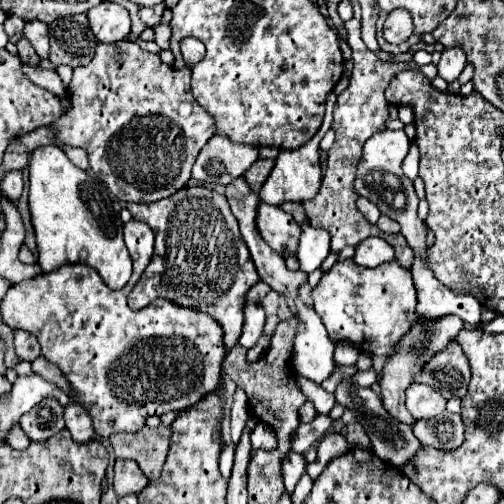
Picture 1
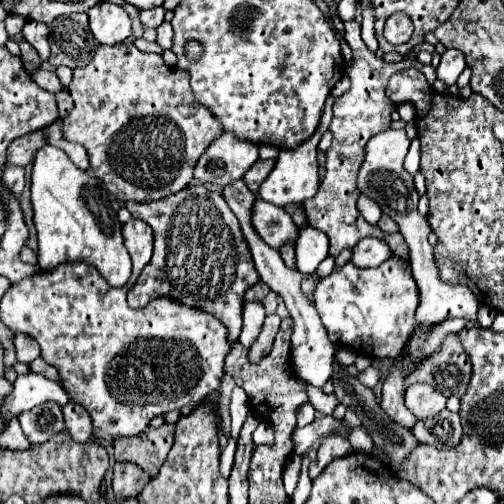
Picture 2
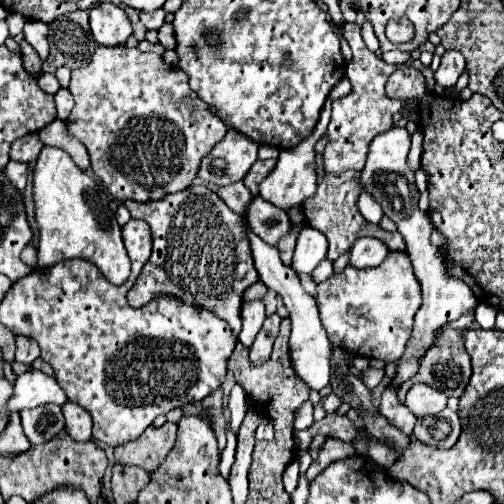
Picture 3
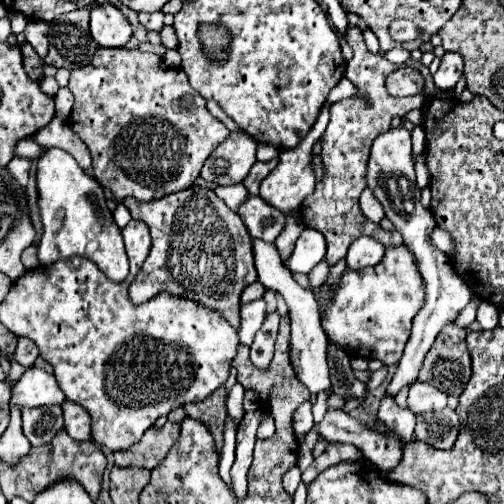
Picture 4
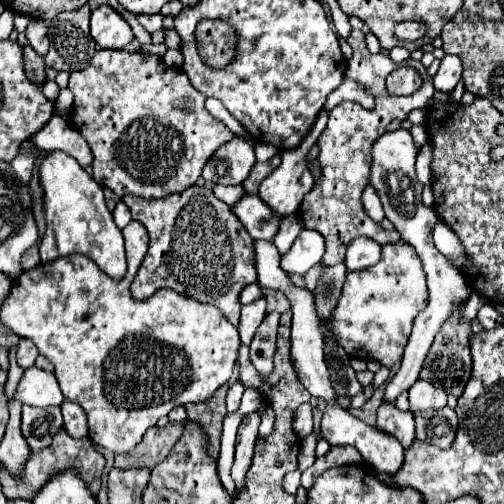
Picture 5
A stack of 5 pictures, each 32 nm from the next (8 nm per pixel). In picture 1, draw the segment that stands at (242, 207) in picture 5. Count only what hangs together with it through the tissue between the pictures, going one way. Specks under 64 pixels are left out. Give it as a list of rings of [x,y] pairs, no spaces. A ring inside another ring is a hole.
[[[260,202],[256,226],[260,236],[266,240],[266,244],[278,252],[280,256],[286,254],[298,254],[298,240],[300,240],[300,226],[298,222],[286,214],[278,206],[270,206]]]

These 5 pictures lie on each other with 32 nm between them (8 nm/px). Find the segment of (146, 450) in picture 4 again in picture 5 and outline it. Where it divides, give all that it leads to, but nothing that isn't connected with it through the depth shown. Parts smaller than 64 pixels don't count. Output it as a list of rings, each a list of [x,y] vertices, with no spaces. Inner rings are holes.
[[[168,422],[164,428],[150,428],[142,442],[130,450],[128,454],[116,454],[116,468],[154,468],[156,464],[160,464],[168,452],[172,450],[172,446],[178,442],[178,438],[182,436],[184,430],[184,422],[180,424],[172,424]]]

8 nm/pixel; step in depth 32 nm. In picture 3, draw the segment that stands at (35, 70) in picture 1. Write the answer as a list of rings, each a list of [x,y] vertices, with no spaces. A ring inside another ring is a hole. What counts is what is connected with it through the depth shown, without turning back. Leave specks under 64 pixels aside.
[[[40,72],[40,74],[36,76],[36,84],[38,84],[42,90],[50,92],[50,94],[56,94],[56,92],[60,90],[60,84],[58,84],[58,80],[56,80],[56,76],[54,76],[54,74]]]

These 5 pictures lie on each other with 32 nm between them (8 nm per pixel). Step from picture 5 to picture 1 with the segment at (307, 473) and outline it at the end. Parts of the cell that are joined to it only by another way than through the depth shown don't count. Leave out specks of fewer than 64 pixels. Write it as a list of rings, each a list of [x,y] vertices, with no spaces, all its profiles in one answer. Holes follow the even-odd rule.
[[[328,432],[328,434],[322,438],[322,442],[318,444],[318,458],[316,458],[312,464],[308,464],[308,468],[306,468],[308,476],[310,476],[312,480],[316,480],[318,474],[324,470],[324,466],[326,466],[332,458],[336,458],[336,456],[348,452],[348,450],[350,450],[350,444],[346,442],[346,438],[344,438],[340,432]]]

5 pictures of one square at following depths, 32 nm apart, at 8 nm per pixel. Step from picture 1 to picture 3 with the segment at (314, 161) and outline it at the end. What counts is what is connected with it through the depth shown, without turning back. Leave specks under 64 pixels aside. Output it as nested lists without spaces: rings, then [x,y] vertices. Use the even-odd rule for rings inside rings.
[[[328,98],[324,102],[324,108],[320,112],[320,120],[318,120],[318,126],[314,128],[312,136],[308,136],[308,140],[302,140],[296,148],[292,150],[280,150],[280,158],[278,158],[278,164],[276,168],[268,174],[268,178],[260,184],[260,196],[268,202],[272,202],[274,206],[282,208],[282,210],[288,210],[292,206],[298,206],[302,204],[306,198],[314,196],[316,192],[316,186],[318,186],[318,176],[316,176],[316,152],[314,152],[314,146],[316,142],[324,136],[328,124],[330,124],[330,106],[332,106],[332,100]]]

